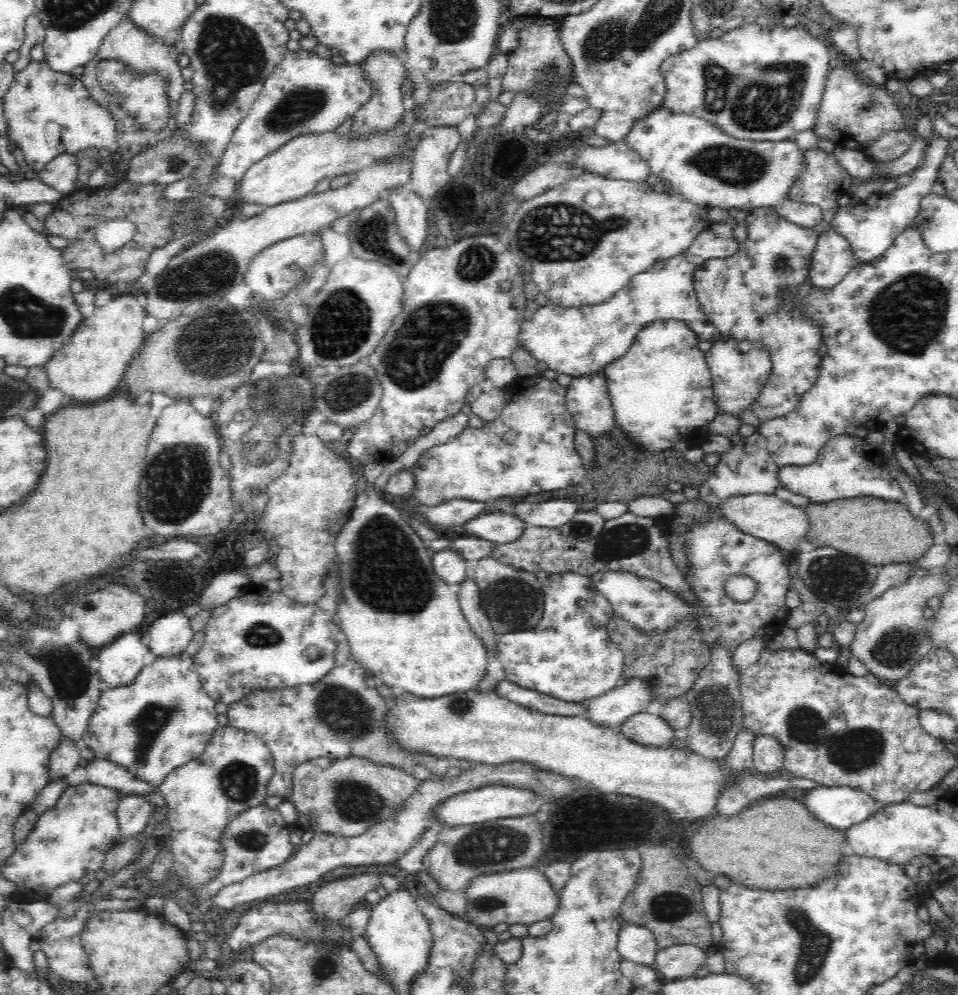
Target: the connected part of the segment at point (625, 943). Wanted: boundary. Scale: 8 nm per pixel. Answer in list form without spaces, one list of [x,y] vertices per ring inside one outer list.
[[[630,923],[622,926],[617,950],[629,962],[652,967],[659,952],[652,932],[648,928]]]

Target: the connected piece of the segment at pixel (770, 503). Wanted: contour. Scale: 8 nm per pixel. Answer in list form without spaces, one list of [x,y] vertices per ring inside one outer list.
[[[774,493],[731,496],[719,504],[717,511],[720,516],[723,516],[740,532],[756,539],[765,540],[779,549],[797,549],[796,545],[803,539],[808,528],[804,509],[802,507],[794,507]]]

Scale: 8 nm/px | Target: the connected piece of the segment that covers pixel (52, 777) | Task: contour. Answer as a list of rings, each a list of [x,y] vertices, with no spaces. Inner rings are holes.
[[[61,738],[56,750],[52,750],[48,763],[47,784],[54,784],[64,778],[71,779],[78,774],[84,763],[79,756],[81,746]]]

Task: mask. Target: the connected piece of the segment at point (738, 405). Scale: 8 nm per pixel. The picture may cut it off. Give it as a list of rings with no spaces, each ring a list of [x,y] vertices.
[[[721,337],[713,344],[705,356],[712,373],[714,402],[719,414],[736,417],[740,412],[752,408],[760,399],[772,376],[772,356],[766,344],[755,340]]]

